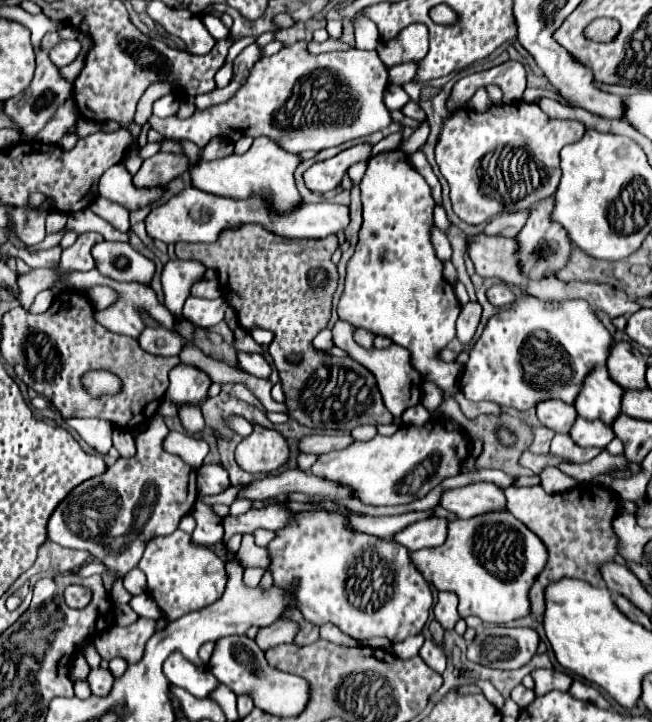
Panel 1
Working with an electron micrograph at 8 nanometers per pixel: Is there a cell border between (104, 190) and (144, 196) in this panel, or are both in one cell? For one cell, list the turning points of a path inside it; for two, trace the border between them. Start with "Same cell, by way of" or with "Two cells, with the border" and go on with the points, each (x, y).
Same cell, by way of (124, 189)

